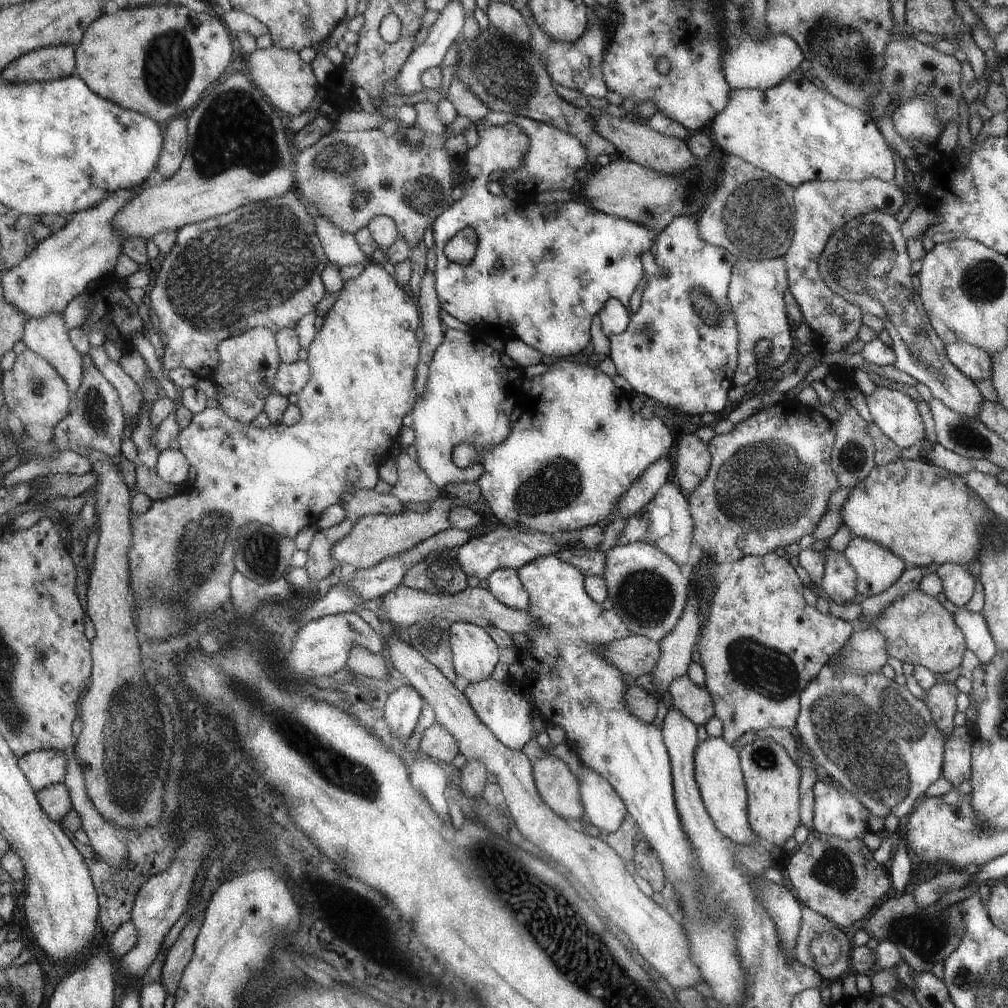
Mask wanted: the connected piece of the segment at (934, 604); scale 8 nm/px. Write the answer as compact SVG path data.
M919 588L906 596L894 600L876 620L874 629L884 634L888 642L890 658L898 658L903 663L925 666L933 673L951 672L962 666L966 644L965 633L936 597L924 594Z

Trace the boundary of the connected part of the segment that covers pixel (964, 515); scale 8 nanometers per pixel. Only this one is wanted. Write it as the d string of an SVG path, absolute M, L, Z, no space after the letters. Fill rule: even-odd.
M922 458L898 459L888 464L875 465L870 476L852 489L842 508L842 525L852 530L853 537L878 542L900 556L908 566L914 567L937 567L946 563L972 567L974 559L979 560L978 556L982 556L986 536L994 536L1001 531L997 527L1001 520L966 484L963 476Z

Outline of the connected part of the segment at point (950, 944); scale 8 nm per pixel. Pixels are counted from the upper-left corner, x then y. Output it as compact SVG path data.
M906 891L902 896L890 898L879 908L874 909L867 917L865 930L868 936L878 940L890 940L897 946L910 968L916 974L931 971L936 962L945 962L946 958L958 948L964 936L964 920L962 920L960 902L951 905L934 903L926 908L917 906L912 892Z

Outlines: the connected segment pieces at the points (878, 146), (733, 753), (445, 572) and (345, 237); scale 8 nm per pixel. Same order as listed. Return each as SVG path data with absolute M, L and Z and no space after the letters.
M802 70L794 71L780 84L768 90L733 89L729 91L729 103L725 111L710 124L712 138L720 148L749 161L750 164L769 172L794 189L800 184L813 181L866 180L878 178L886 182L894 179L892 150L874 119L868 113L844 104L836 96L814 86L802 76Z
M709 734L704 741L699 741L697 752L694 752L694 774L705 807L726 838L736 844L750 844L760 839L749 823L749 795L741 767L740 749L734 748L722 737Z
M438 550L428 554L422 562L414 564L402 585L432 594L456 594L462 592L468 584L467 576L462 572L456 550Z
M313 211L311 213L317 220L317 233L324 245L325 255L330 257L330 262L334 262L338 267L366 262L367 254L362 252L354 234L336 228L328 218L320 214Z

